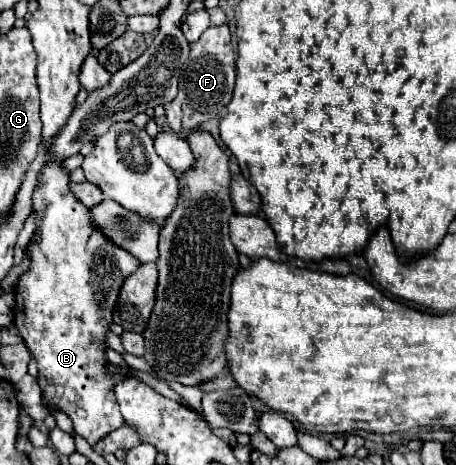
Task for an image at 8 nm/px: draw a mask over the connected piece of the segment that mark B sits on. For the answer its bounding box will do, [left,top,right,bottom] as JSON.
[16,163,140,445]

